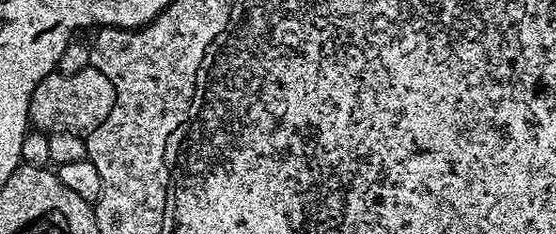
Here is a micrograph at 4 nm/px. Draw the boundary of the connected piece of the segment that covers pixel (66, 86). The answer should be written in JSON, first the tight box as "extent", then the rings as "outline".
{"extent":[29,66,115,132],"outline":[[[88,66],[79,72],[48,74],[31,92],[29,101],[29,121],[42,132],[55,130],[72,130],[88,132],[94,130],[111,112],[115,104],[115,88],[113,82],[103,76],[95,67]]]}

